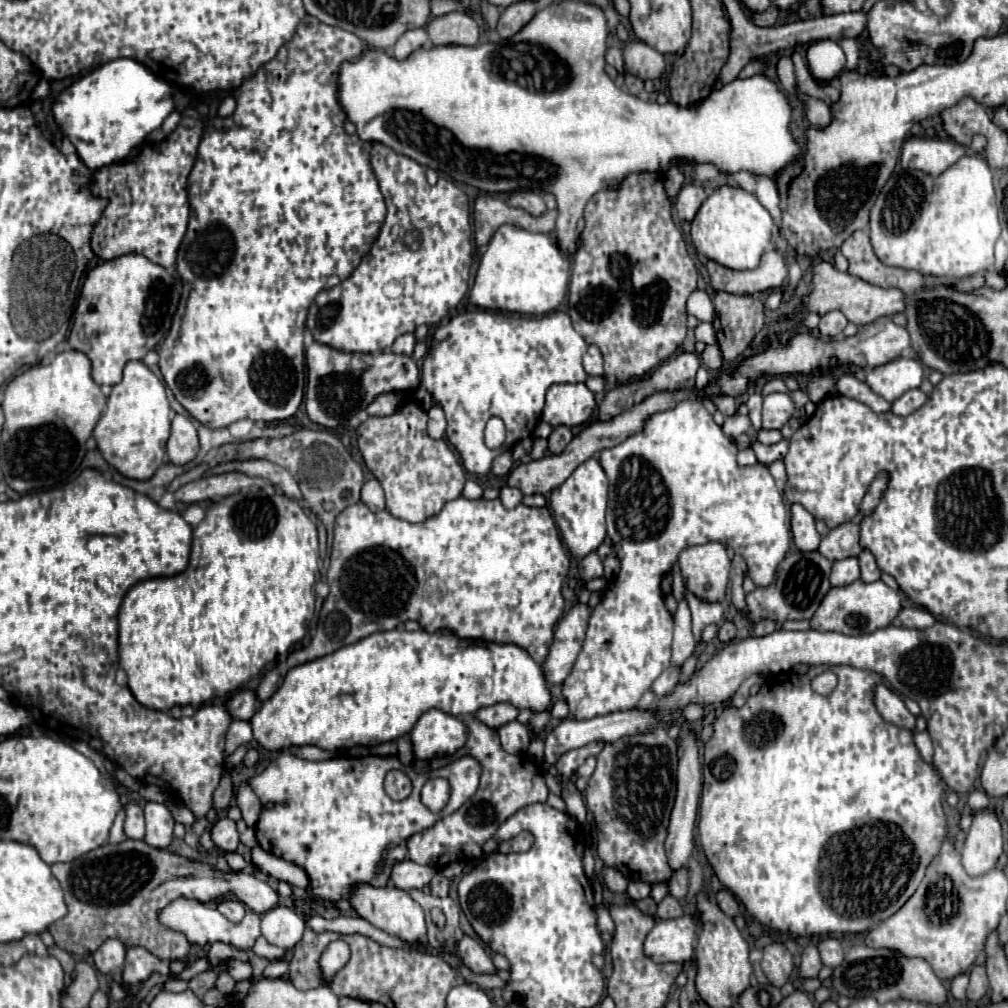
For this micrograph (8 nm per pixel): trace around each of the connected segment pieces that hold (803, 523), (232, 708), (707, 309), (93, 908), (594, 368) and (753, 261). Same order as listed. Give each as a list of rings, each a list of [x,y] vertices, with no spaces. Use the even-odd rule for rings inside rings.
[[[792,504],[792,536],[796,548],[804,552],[814,552],[820,546],[820,534],[814,526],[814,516],[806,512],[800,504]]]
[[[240,690],[238,694],[234,694],[228,702],[228,712],[232,714],[234,720],[250,720],[252,714],[258,708],[258,698],[254,690]]]
[[[698,288],[688,296],[686,310],[688,310],[688,314],[696,316],[700,322],[712,322],[716,316],[710,296],[706,294],[706,290],[698,290]]]
[[[124,840],[116,846],[104,844],[78,860],[52,864],[52,874],[62,886],[68,914],[52,922],[48,932],[54,936],[56,946],[76,956],[92,954],[108,938],[122,940],[126,948],[142,946],[160,960],[180,960],[188,956],[188,940],[182,934],[164,928],[156,918],[158,910],[178,896],[218,902],[222,894],[234,894],[258,914],[268,912],[278,904],[278,892],[248,872],[216,872],[204,862],[186,860],[172,852],[152,848],[144,840]]]
[[[590,346],[586,352],[584,370],[588,376],[602,376],[602,354],[596,346]]]
[[[722,186],[714,190],[710,198],[704,200],[696,218],[692,220],[692,242],[698,254],[728,266],[732,270],[756,268],[760,256],[770,246],[774,222],[768,210],[758,202],[758,198],[742,188]]]

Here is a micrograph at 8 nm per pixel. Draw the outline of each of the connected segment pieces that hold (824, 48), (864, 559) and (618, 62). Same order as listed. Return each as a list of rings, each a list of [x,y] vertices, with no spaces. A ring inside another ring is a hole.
[[[816,40],[808,46],[806,52],[808,68],[812,78],[818,84],[828,84],[832,78],[836,78],[846,64],[844,50],[834,40]]]
[[[862,550],[858,556],[860,562],[860,580],[862,582],[876,582],[880,580],[880,568],[876,566],[874,556],[868,550]]]
[[[616,46],[608,48],[608,52],[606,52],[606,62],[608,62],[610,66],[614,66],[620,74],[624,72],[624,60],[622,60],[622,50],[620,50],[620,48],[616,48]]]

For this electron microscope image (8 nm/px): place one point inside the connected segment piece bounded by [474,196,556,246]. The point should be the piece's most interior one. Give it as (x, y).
(490, 213)

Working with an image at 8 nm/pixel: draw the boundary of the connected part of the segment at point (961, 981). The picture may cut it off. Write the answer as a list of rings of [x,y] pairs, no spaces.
[[[960,974],[952,980],[950,984],[950,994],[958,1000],[964,1000],[966,998],[966,988],[968,988],[968,974]]]

